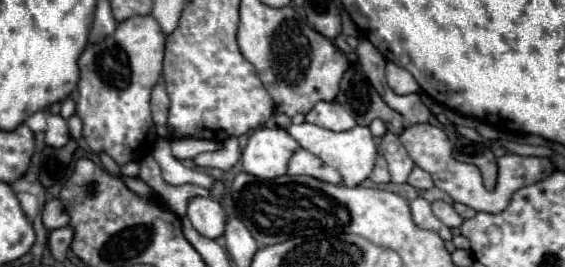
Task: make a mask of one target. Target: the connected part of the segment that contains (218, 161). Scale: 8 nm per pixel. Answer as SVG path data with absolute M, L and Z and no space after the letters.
M228 137L224 141L224 147L220 151L214 153L202 153L198 157L194 157L194 163L198 167L214 167L214 169L222 169L228 171L236 161L240 159L240 145L236 137Z

